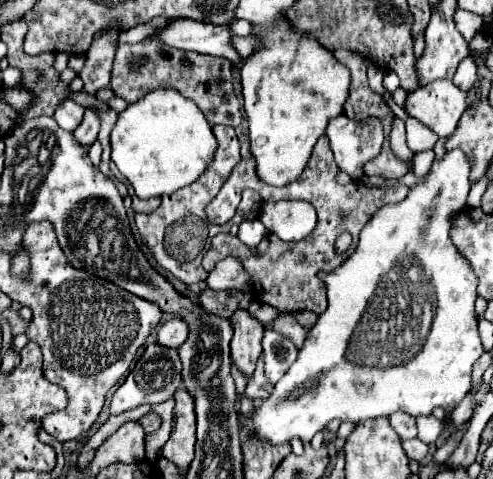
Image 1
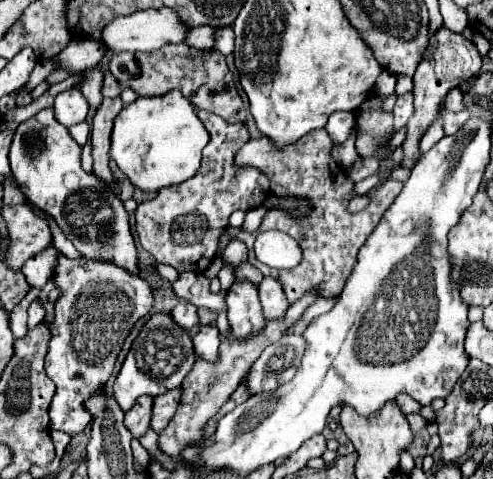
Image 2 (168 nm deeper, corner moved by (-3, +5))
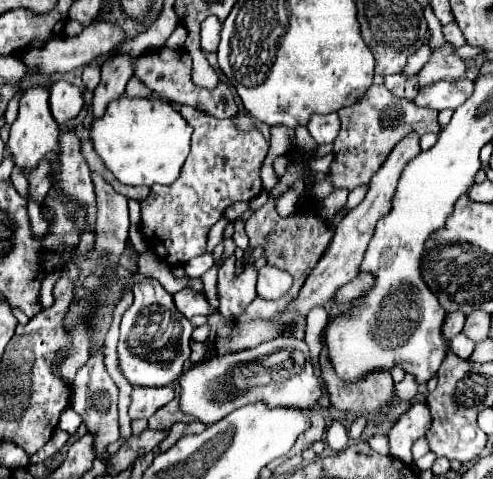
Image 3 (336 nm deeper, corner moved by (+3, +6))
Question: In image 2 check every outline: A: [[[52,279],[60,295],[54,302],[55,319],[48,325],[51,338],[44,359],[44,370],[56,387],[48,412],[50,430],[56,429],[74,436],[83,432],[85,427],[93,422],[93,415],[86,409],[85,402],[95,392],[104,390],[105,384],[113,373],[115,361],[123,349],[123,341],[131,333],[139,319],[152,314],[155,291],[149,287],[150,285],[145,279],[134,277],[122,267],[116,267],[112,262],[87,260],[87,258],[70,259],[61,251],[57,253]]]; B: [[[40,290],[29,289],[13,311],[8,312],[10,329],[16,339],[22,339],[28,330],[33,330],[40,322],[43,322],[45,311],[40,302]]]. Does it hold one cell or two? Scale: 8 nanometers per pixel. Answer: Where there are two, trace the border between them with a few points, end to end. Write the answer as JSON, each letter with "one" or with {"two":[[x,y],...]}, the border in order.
{"A":"one","B":{"two":[[37,299],[35,298],[26,309],[26,325],[28,329]]}}

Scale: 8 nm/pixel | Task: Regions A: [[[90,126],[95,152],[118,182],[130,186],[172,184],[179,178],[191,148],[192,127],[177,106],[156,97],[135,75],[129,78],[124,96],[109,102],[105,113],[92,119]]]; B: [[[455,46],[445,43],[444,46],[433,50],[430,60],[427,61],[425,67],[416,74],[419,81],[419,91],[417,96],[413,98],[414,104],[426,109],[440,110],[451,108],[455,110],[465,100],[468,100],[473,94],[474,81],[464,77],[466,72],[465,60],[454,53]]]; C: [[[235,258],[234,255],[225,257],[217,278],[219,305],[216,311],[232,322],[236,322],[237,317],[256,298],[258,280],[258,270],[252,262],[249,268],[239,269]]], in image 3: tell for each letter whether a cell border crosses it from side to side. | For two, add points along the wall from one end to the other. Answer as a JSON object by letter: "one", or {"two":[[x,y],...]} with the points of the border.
{"A":{"two":[[124,95],[131,97],[154,96]]},"B":{"two":[[463,77],[438,79],[419,87]]},"C":"one"}

